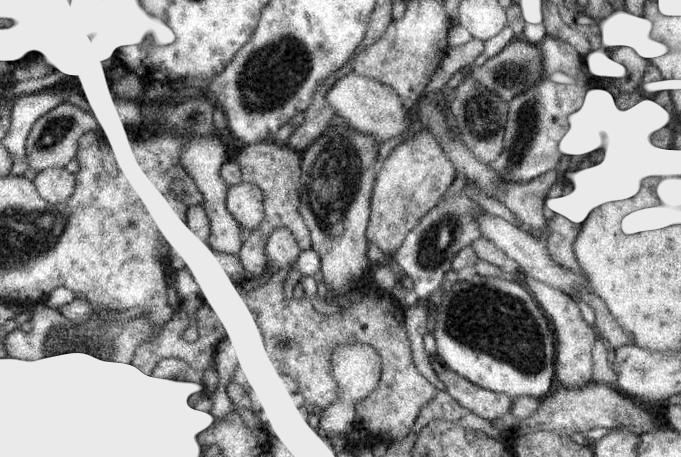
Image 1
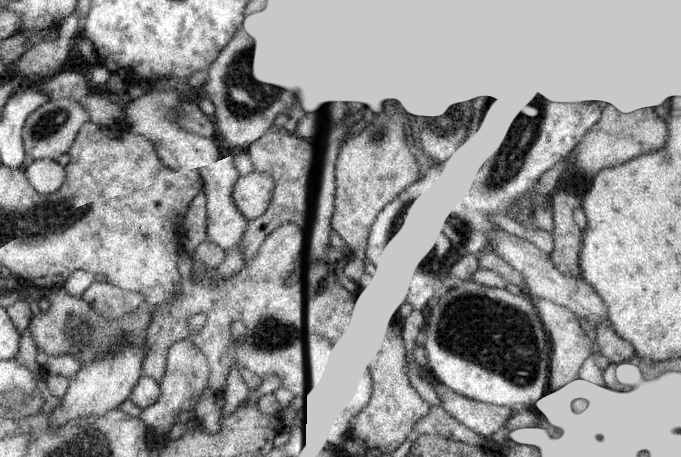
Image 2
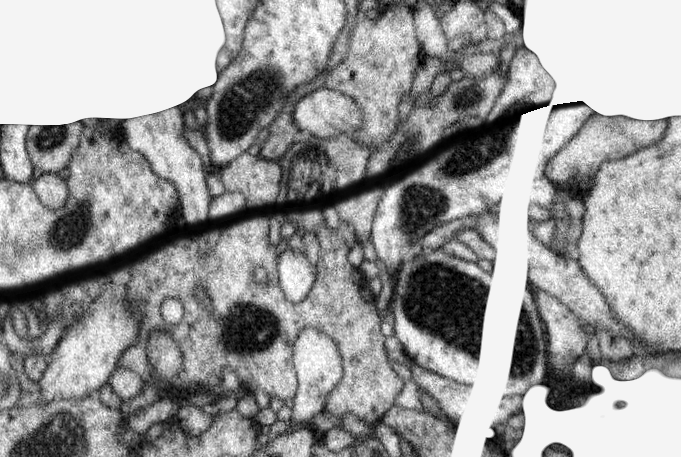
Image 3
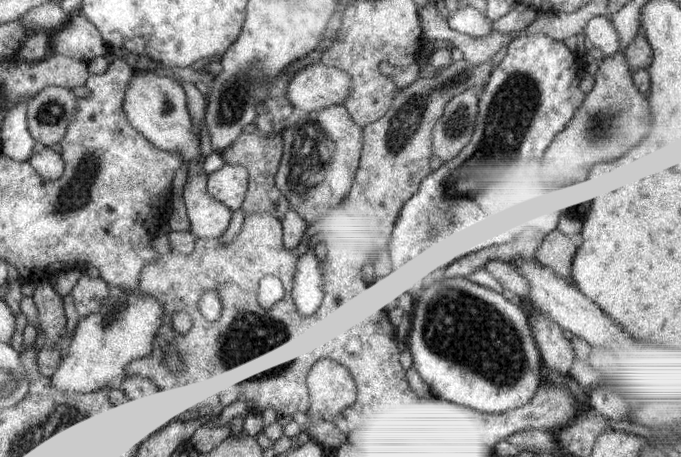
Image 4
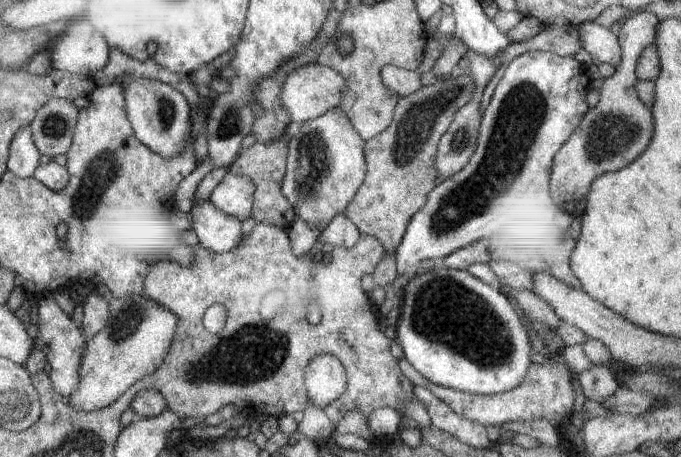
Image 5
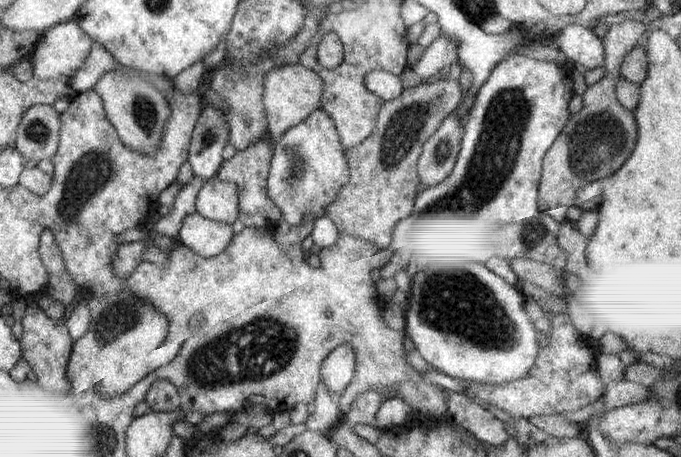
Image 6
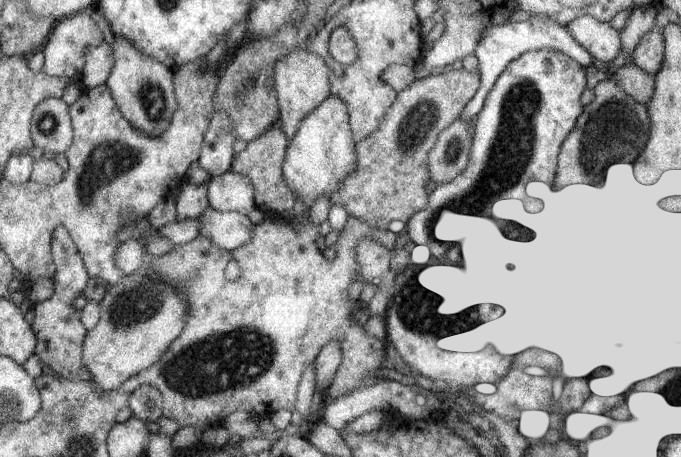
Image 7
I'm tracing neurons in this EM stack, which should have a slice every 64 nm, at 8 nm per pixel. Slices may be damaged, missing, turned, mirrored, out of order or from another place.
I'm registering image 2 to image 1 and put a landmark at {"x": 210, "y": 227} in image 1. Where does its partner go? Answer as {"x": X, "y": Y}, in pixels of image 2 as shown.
{"x": 210, "y": 221}

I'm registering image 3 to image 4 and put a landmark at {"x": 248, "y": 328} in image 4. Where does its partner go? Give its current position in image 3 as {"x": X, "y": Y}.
{"x": 236, "y": 316}

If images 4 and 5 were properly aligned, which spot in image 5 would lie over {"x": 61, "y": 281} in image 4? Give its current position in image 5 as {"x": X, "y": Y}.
{"x": 70, "y": 298}

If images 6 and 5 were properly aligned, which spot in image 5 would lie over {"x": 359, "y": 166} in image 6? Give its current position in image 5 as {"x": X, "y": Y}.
{"x": 373, "y": 159}

